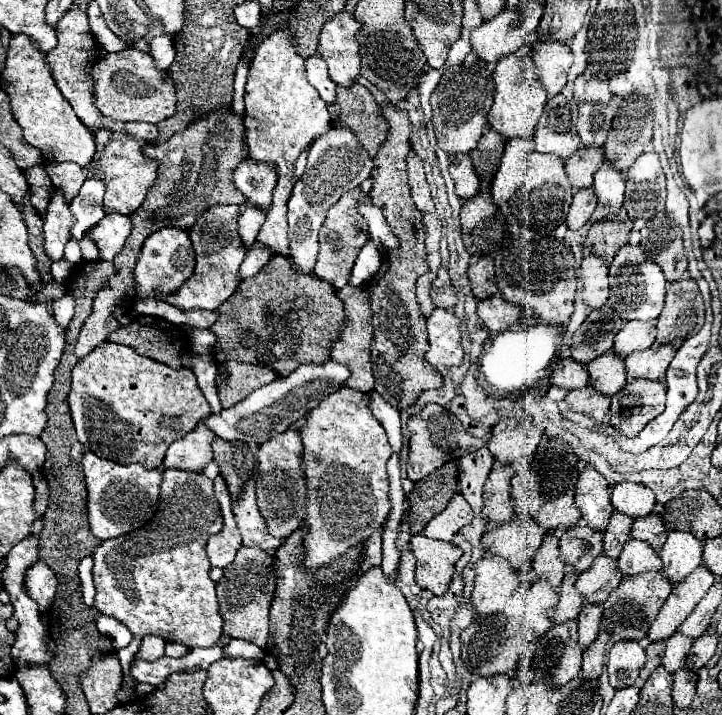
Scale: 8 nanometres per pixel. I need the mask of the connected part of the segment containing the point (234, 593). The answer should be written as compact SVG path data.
M239 548L235 560L223 568L223 578L217 582L217 602L223 618L223 634L265 648L269 634L269 604L273 592L275 592L273 556L259 548Z

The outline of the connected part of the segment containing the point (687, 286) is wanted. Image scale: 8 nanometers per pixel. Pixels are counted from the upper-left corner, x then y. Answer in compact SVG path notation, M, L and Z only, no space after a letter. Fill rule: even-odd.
M681 278L667 288L665 308L657 322L655 344L681 344L701 330L705 322L703 298L691 278Z

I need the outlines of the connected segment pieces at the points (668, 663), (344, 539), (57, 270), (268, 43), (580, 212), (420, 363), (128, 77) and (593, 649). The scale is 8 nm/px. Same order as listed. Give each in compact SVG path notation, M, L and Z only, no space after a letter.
M675 632L665 644L667 644L667 648L665 648L665 654L663 654L663 658L661 658L661 666L663 666L669 674L673 674L673 672L677 672L677 670L683 668L693 640L687 638L687 636L683 636L681 632Z
M341 388L329 394L315 406L303 420L301 442L303 442L303 460L301 468L305 472L305 480L309 486L307 502L305 502L305 522L303 526L309 530L307 538L303 538L303 566L309 574L317 574L317 570L329 566L335 558L345 554L349 548L363 544L371 534L383 526L391 504L389 504L389 480L385 464L393 454L387 434L383 426L373 418L369 410L369 396L351 388Z
M65 260L55 262L55 264L51 264L51 274L53 274L53 280L65 282L69 278L69 274L71 274L71 264L65 262Z
M279 30L273 32L269 38L265 38L259 48L255 50L251 68L249 68L249 78L247 78L247 86L245 86L245 126L247 126L247 144L249 144L249 158L253 162L269 162L273 164L273 168L277 170L277 186L273 188L273 204L271 210L267 212L267 220L259 230L257 242L270 248L274 254L289 256L289 236L287 216L287 200L291 196L293 190L293 164L297 160L297 156L301 154L301 150L305 150L307 146L311 146L321 134L329 132L331 128L331 116L327 110L327 104L321 100L319 92L313 90L313 86L307 82L305 76L305 58L301 58L297 54L297 50L293 48L291 40L289 40L289 32L287 30Z
M583 188L577 190L573 194L573 202L569 206L569 214L567 214L567 228L569 230L579 230L581 226L587 224L587 220L591 218L593 210L597 206L593 188Z
M391 104L381 106L383 116L389 124L389 134L385 144L381 144L377 156L373 158L375 168L371 170L373 190L369 192L371 202L383 210L389 228L397 236L399 244L393 250L383 252L383 262L379 272L375 274L369 300L371 300L371 322L373 322L373 346L371 346L371 362L375 372L375 390L397 410L413 404L419 392L427 388L439 388L443 376L429 366L425 360L427 334L425 334L425 318L421 316L417 298L415 298L415 282L429 266L425 266L425 224L421 222L421 210L417 210L411 190L407 184L407 166L405 158L411 150L409 134L411 124L407 112L393 108Z
M127 48L115 54L107 54L93 64L89 78L93 80L93 102L97 104L99 112L109 120L141 120L157 124L175 114L175 88L169 72L157 70L153 58L147 52Z
M599 632L599 638L583 652L583 668L581 676L585 680L597 680L603 670L603 658L605 658L605 644L607 644L609 632Z

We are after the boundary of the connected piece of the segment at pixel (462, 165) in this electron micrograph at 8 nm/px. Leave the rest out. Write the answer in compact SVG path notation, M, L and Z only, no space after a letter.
M457 154L449 166L449 174L455 180L455 194L459 198L469 200L479 192L479 180L469 154Z

